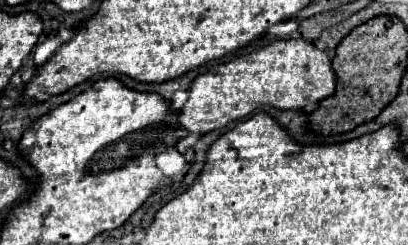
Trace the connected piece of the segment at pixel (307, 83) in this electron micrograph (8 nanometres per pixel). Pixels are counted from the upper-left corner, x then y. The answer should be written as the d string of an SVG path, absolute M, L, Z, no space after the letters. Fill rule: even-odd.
M279 39L255 53L241 55L233 61L221 63L209 69L207 73L199 75L189 89L191 95L183 105L179 123L191 133L209 133L213 129L221 129L233 121L241 121L249 117L255 109L263 105L273 105L277 109L303 109L307 105L319 103L325 97L333 95L333 89L335 89L335 71L331 71L331 59L327 51L315 47L315 43L307 39Z

